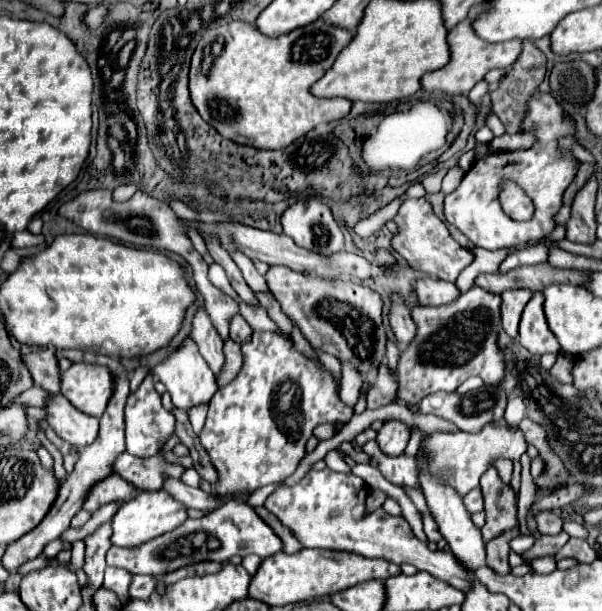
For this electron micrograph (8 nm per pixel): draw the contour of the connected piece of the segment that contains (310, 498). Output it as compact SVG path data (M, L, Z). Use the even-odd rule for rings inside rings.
M330 468L320 472L310 470L298 484L282 486L266 500L266 508L290 528L302 548L326 548L354 552L366 558L384 558L394 564L412 564L422 572L466 592L470 588L470 574L458 564L452 552L430 550L426 542L418 540L410 524L402 516L390 516L382 508L366 514L366 482L352 472L340 474Z

